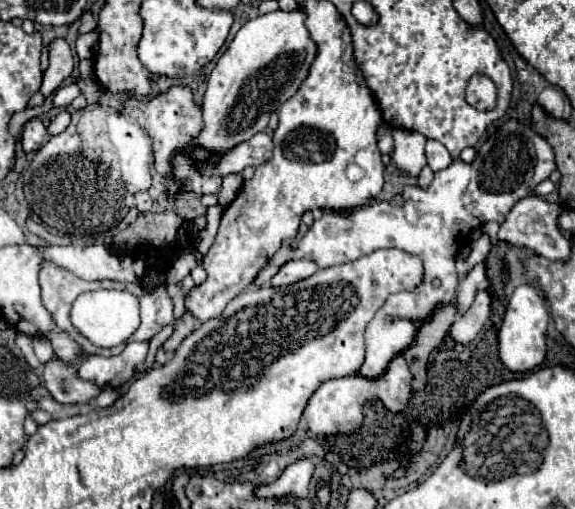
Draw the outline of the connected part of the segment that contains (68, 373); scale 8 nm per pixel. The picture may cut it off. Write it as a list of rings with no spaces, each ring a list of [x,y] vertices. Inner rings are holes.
[[[63,360],[47,362],[43,380],[45,380],[45,388],[61,404],[75,404],[75,402],[83,404],[101,392],[95,384],[79,380],[75,368],[65,364]]]

